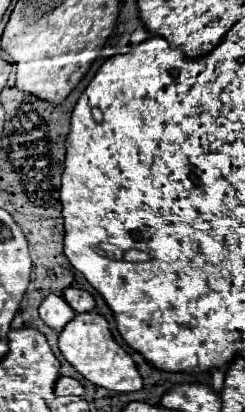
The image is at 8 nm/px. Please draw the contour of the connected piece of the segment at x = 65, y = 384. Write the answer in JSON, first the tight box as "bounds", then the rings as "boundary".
{"bounds":[54,376,84,396],"boundary":[[[60,376],[54,384],[54,394],[56,396],[70,396],[70,394],[76,394],[76,396],[82,396],[84,394],[84,386],[74,380],[74,378],[66,378],[66,376]]]}

